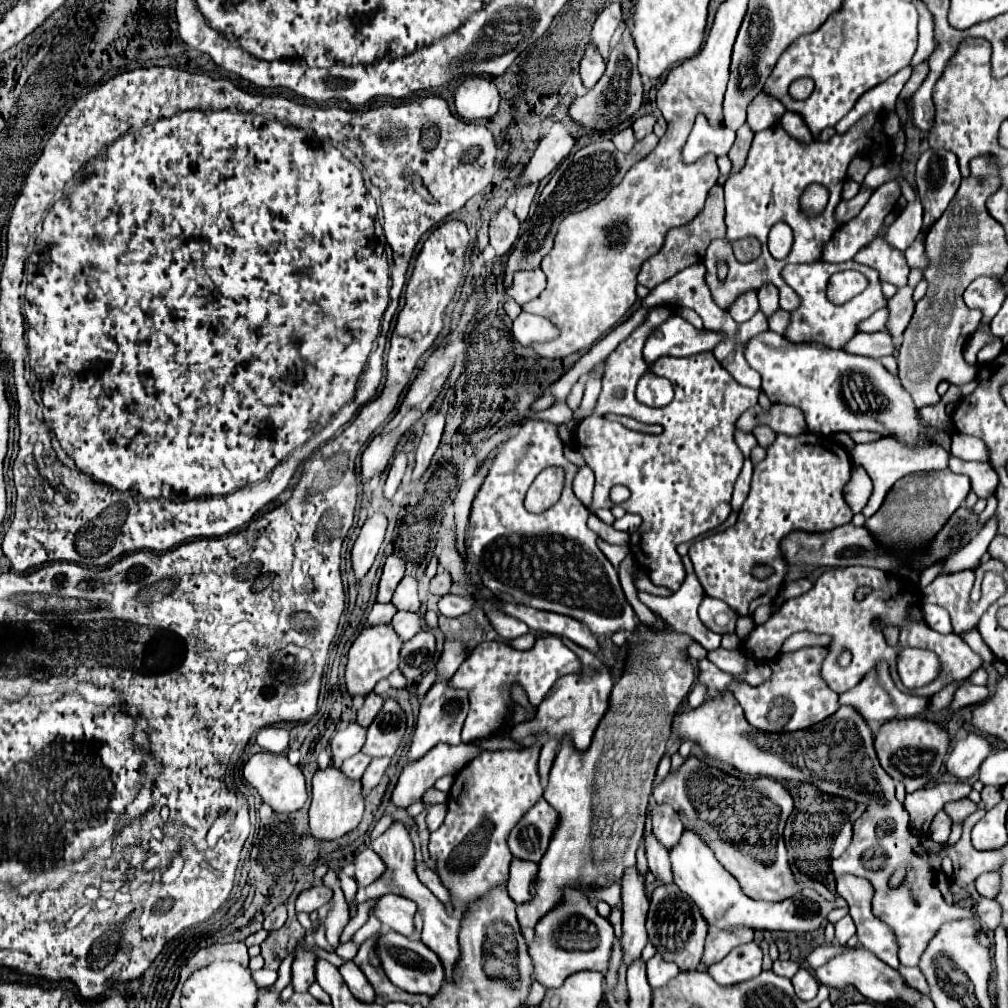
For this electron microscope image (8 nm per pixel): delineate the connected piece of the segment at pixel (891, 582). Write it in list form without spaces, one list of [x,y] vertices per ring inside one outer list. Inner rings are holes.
[[[872,567],[830,569],[816,579],[814,587],[806,595],[786,601],[776,615],[772,615],[766,623],[756,625],[754,631],[744,639],[744,649],[750,649],[752,657],[760,663],[772,663],[780,655],[784,641],[794,633],[808,631],[816,635],[830,635],[832,641],[828,645],[828,655],[822,663],[822,679],[838,695],[856,687],[860,679],[864,679],[864,675],[872,671],[872,667],[876,667],[880,661],[886,661],[890,667],[890,675],[900,691],[920,697],[932,697],[946,685],[968,679],[968,675],[982,665],[982,659],[962,639],[958,639],[958,635],[936,633],[922,619],[914,619],[914,609],[918,609],[918,605],[920,593],[917,587],[897,575]],[[862,585],[868,585],[872,591],[864,601],[856,601],[854,591]],[[888,627],[900,629],[900,647],[924,647],[936,651],[936,655],[942,659],[944,673],[932,685],[914,691],[902,685],[896,673],[896,647],[888,647],[884,641],[884,629]],[[844,649],[852,651],[852,663],[848,667],[838,667],[836,659]]]

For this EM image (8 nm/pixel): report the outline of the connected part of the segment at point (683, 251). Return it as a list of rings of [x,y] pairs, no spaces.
[[[720,177],[718,183],[720,185],[714,185],[710,189],[708,203],[702,209],[702,213],[696,215],[696,219],[692,219],[692,223],[686,223],[684,227],[676,227],[676,229],[668,231],[664,247],[652,259],[644,261],[644,265],[640,269],[640,275],[638,275],[640,285],[644,285],[648,289],[654,289],[658,283],[670,279],[678,271],[682,271],[682,269],[686,269],[694,263],[700,263],[704,259],[704,253],[706,253],[706,247],[710,245],[710,241],[716,239],[716,237],[724,237],[724,233],[726,233],[726,227],[724,227],[724,189],[722,189],[724,177]]]

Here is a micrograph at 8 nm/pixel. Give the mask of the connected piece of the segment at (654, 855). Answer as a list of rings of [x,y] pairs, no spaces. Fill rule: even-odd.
[[[650,835],[650,837],[646,839],[646,857],[648,857],[648,869],[654,873],[654,877],[656,877],[662,885],[674,883],[674,879],[672,879],[670,855],[668,855],[668,851],[658,843],[658,839],[656,839],[654,835]]]

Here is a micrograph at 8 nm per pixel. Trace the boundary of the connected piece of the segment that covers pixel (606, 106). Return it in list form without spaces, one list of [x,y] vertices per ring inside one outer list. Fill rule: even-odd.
[[[628,25],[624,29],[620,41],[610,51],[610,57],[608,57],[606,71],[604,71],[602,79],[584,97],[576,99],[570,105],[570,117],[576,123],[580,123],[580,125],[584,125],[588,129],[606,131],[606,129],[618,127],[624,121],[632,119],[634,113],[642,105],[642,81],[640,81],[640,73],[638,73],[638,51],[636,51],[636,45],[632,43],[630,29],[632,27]]]

